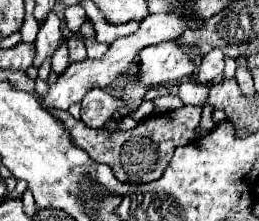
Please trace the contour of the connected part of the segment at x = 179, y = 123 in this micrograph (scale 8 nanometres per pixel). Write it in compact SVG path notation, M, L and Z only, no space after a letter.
M183 106L177 110L169 110L145 120L139 120L139 124L131 130L93 130L89 126L85 126L81 120L75 120L69 112L61 112L57 108L49 110L63 126L65 130L71 134L71 142L85 150L91 160L107 164L115 178L121 182L129 182L129 184L145 184L145 182L153 182L157 178L163 176L173 152L177 146L185 146L193 142L193 132L201 120L201 106Z

